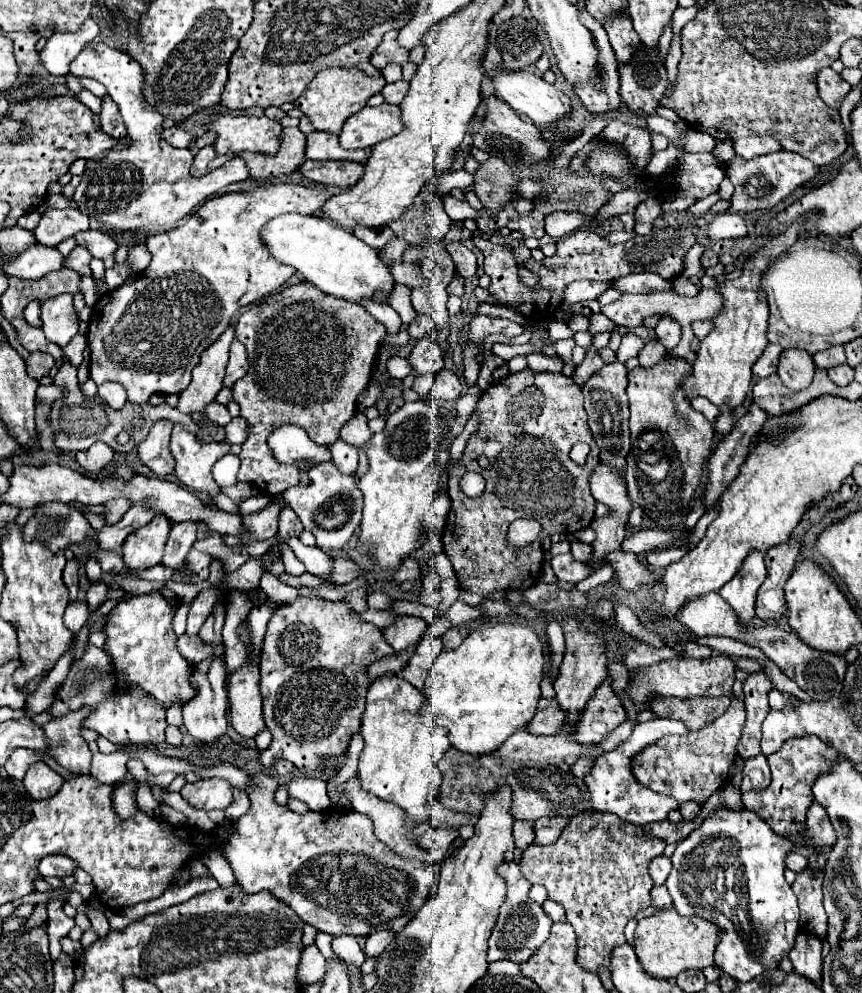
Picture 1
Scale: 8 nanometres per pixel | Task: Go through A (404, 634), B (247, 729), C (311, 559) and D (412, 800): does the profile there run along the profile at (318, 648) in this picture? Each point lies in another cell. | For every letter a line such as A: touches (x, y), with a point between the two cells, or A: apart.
A: touches (387, 642)
B: touches (261, 695)
C: apart
D: touches (364, 705)

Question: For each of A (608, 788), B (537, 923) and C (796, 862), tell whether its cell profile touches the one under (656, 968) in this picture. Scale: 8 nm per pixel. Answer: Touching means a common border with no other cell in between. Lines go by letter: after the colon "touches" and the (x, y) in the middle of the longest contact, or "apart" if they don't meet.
A: apart
B: apart
C: apart

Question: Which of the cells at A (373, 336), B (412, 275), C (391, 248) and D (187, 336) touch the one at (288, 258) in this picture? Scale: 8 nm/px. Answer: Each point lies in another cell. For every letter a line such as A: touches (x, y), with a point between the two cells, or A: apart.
A: touches (330, 294)
B: touches (392, 276)
C: touches (381, 261)
D: touches (264, 243)

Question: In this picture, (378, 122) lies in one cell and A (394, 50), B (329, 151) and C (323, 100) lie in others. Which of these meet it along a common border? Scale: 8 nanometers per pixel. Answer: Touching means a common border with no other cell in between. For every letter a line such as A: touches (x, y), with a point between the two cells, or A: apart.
A: apart
B: touches (350, 149)
C: touches (349, 116)

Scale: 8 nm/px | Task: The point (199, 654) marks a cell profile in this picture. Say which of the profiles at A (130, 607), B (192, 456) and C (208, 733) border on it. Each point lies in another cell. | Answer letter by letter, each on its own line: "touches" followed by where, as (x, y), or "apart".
A: touches (182, 654)
B: apart
C: touches (208, 658)

